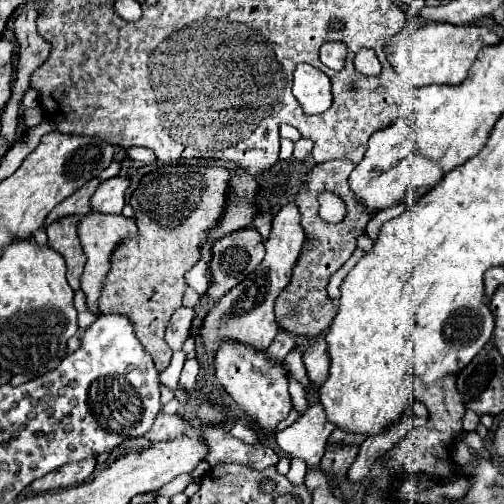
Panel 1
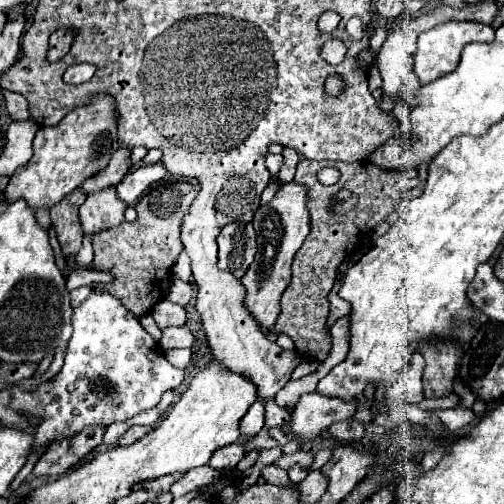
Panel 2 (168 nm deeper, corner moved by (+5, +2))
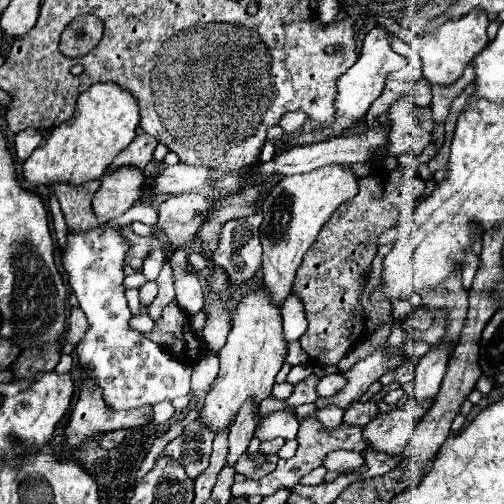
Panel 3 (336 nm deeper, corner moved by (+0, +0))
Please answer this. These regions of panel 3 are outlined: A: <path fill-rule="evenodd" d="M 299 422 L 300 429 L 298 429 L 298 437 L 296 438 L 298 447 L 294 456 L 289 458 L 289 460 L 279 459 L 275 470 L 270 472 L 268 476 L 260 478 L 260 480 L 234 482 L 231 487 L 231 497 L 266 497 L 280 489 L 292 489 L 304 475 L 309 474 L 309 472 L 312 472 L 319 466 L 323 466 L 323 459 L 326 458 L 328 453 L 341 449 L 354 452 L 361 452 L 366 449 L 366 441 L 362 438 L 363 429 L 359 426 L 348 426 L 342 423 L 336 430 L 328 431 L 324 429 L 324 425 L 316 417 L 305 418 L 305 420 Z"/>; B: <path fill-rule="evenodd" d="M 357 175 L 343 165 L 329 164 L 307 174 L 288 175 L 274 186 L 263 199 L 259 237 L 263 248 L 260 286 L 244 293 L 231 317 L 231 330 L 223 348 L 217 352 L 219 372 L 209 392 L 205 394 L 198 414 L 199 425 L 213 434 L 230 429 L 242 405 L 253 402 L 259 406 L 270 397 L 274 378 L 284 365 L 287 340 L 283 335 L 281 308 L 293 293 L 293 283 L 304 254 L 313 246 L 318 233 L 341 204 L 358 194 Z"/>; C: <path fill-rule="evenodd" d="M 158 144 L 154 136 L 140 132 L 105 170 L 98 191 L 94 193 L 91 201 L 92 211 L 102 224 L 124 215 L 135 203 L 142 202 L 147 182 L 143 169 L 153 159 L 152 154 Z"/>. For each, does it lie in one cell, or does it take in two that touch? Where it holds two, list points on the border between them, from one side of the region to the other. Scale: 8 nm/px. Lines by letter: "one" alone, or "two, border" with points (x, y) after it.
A: one
B: two, border (260, 285), (269, 299), (280, 309)
C: two, border (142, 171), (137, 167), (123, 166), (105, 173)

